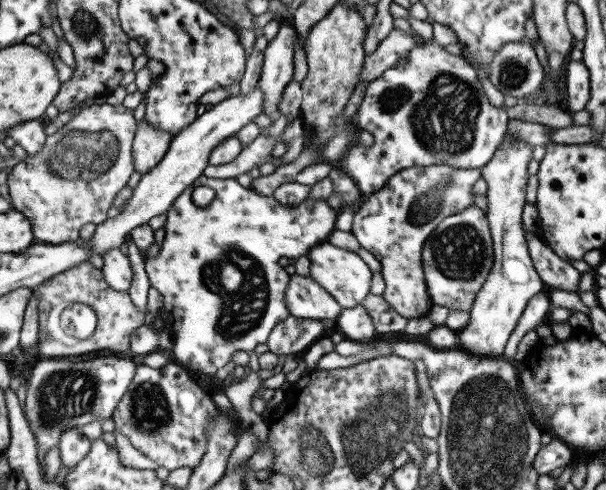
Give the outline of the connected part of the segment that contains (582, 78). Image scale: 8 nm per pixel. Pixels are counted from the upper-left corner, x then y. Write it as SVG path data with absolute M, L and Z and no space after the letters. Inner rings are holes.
M569 61L564 66L564 94L569 112L582 110L590 97L589 72L580 61Z

